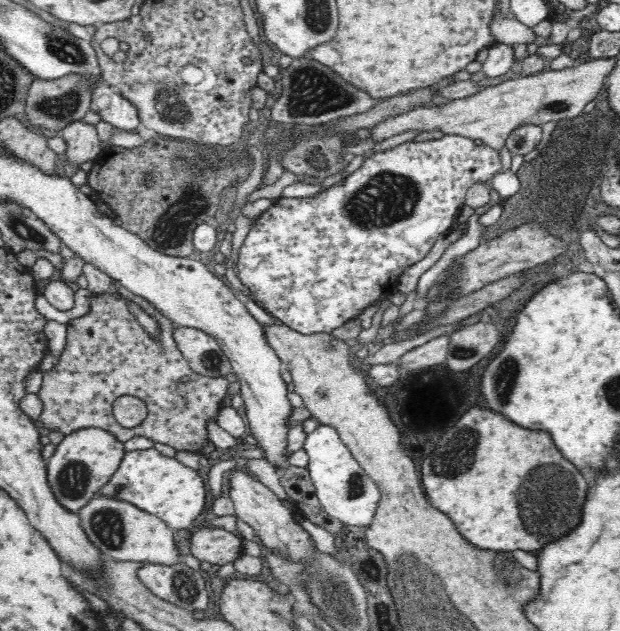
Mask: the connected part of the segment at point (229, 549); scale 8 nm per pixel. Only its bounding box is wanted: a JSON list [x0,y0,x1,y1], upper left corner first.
[190,527,243,566]

